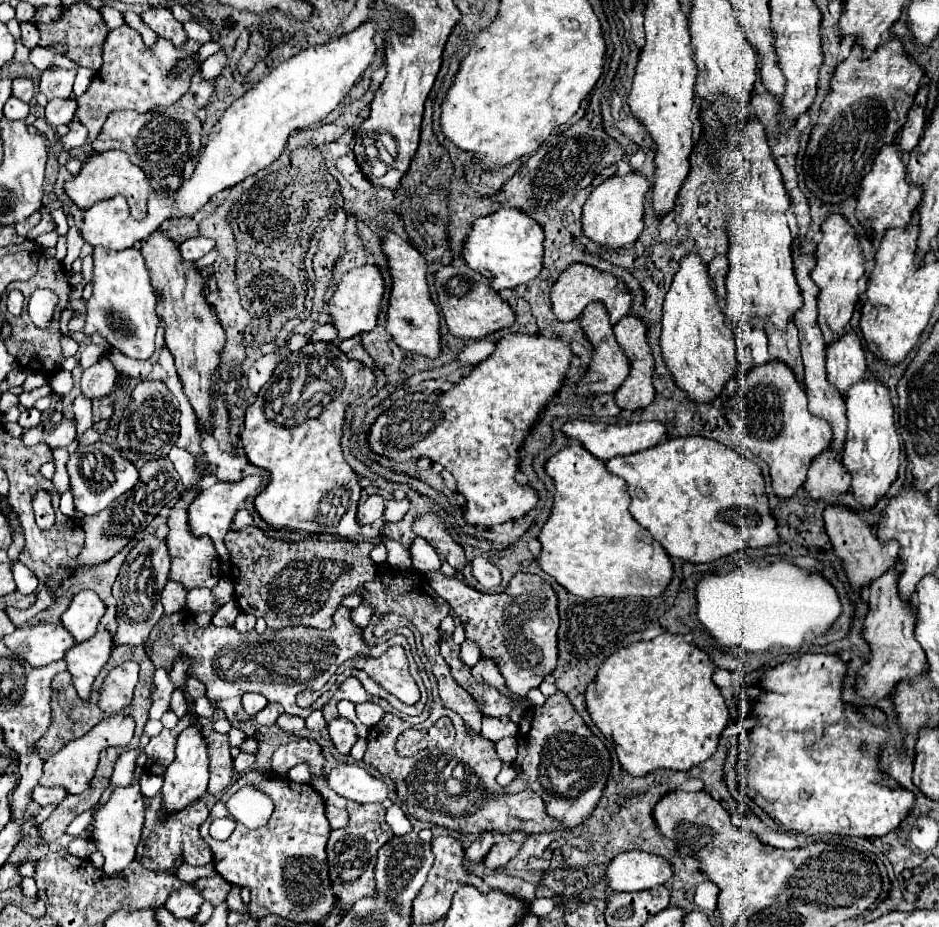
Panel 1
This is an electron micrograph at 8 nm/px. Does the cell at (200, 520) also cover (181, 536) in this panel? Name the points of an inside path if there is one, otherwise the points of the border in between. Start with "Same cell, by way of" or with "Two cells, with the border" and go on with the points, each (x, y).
Two cells, with the border (200, 492), (190, 502), (187, 509), (187, 525), (194, 536), (208, 536), (212, 540), (221, 560)

